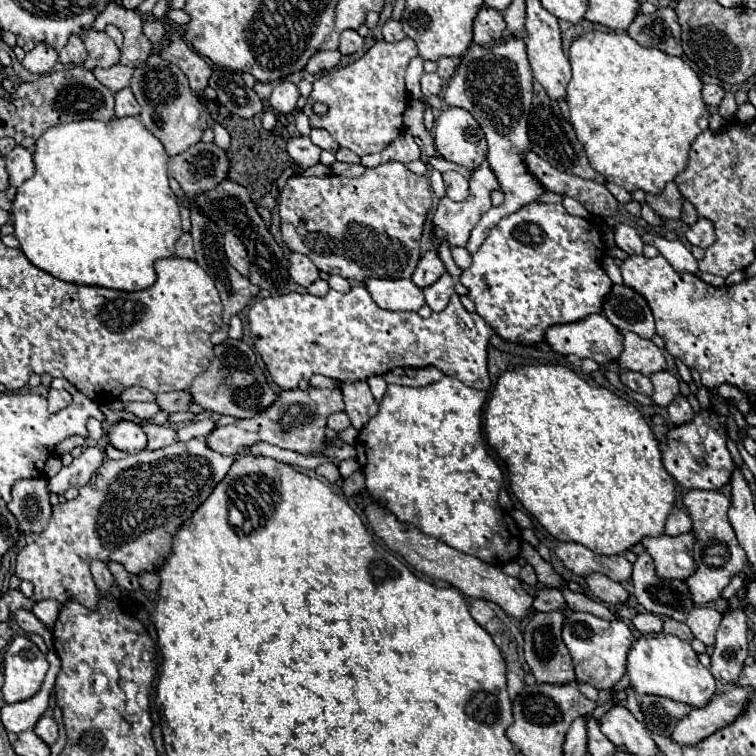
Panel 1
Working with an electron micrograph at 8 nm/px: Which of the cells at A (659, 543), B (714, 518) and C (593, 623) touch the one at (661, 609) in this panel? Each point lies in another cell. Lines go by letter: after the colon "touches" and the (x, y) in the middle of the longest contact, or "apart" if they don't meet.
A: touches (656, 571)
B: touches (690, 593)
C: apart

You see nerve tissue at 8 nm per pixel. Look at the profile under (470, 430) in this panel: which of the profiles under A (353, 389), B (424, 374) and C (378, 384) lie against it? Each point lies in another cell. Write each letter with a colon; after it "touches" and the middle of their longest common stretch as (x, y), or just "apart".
A: touches (371, 416)
B: touches (415, 386)
C: touches (384, 393)

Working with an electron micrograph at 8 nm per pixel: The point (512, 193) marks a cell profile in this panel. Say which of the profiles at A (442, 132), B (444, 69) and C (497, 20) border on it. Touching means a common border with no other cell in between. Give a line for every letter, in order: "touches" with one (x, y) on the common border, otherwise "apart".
A: touches (476, 122)
B: touches (453, 72)
C: touches (486, 44)

